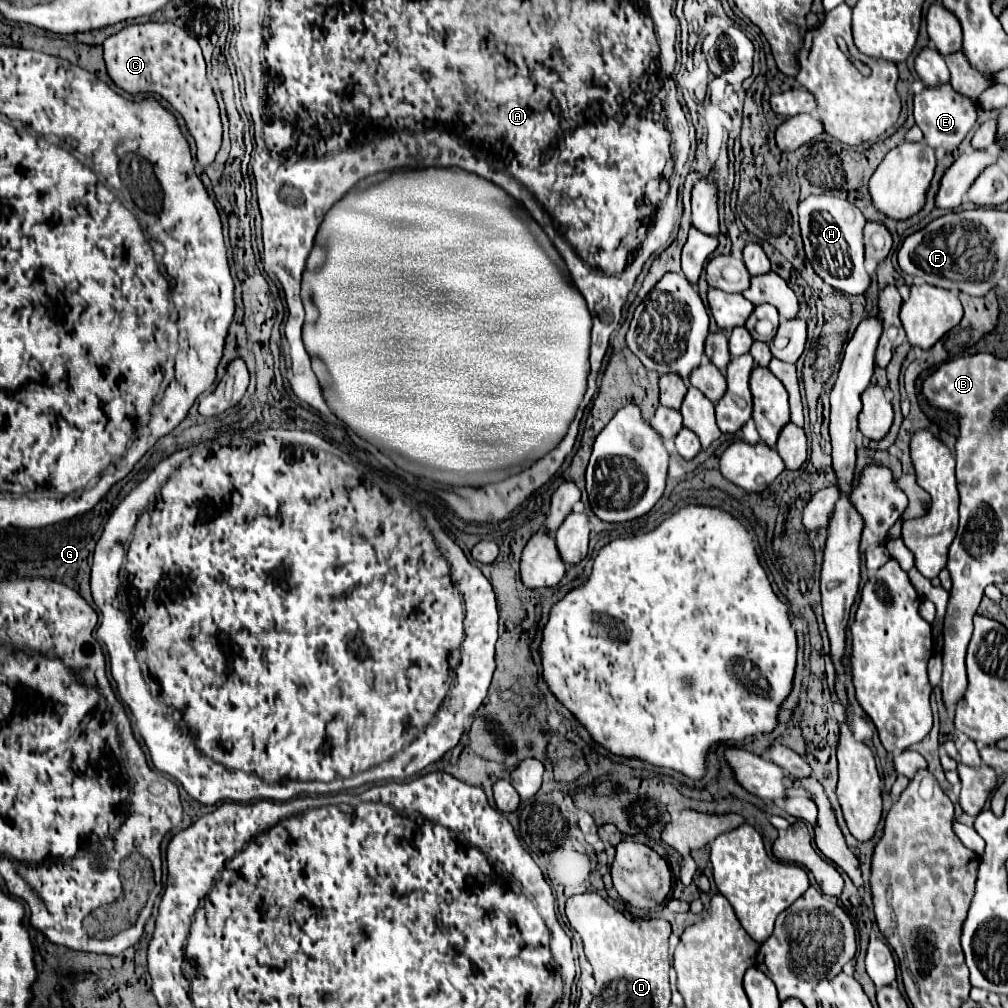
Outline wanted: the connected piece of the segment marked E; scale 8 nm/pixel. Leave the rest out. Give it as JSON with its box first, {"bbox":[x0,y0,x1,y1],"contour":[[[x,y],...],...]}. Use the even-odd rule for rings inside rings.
{"bbox":[914,83,978,153],"contour":[[[950,83],[942,85],[940,89],[924,89],[920,95],[914,97],[914,119],[916,125],[924,133],[924,141],[928,147],[942,149],[946,153],[952,153],[958,149],[958,145],[964,141],[968,131],[974,127],[978,117],[978,107],[974,101],[964,101],[958,93],[952,93]]]}

